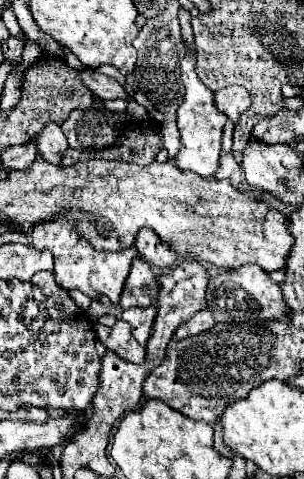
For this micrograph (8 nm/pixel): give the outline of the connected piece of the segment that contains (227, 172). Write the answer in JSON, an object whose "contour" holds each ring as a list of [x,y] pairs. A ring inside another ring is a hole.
{"contour":[[[223,153],[221,155],[221,161],[219,161],[219,169],[217,169],[217,175],[215,175],[217,181],[223,181],[223,179],[229,179],[235,187],[239,187],[239,163],[235,159],[233,153]]]}

